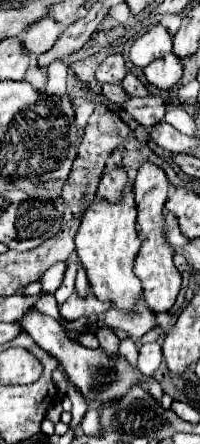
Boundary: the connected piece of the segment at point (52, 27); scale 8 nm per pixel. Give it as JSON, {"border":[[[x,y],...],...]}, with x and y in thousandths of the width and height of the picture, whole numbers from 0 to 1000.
{"border":[[[215,38],[215,47],[145,56],[145,65],[115,83],[115,97],[135,101],[145,119],[205,124],[275,101],[275,92],[305,83],[305,74],[315,74],[315,65],[295,61],[295,52],[265,38]]]}

